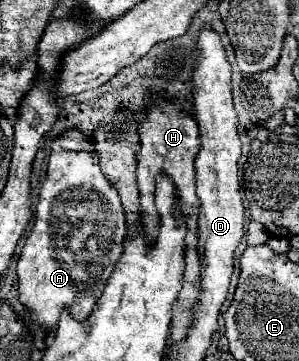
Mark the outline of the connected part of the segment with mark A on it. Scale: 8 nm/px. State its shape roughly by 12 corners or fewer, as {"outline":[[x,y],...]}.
{"outline":[[54,137],[20,301],[46,331],[90,315],[122,255],[94,139]]}

